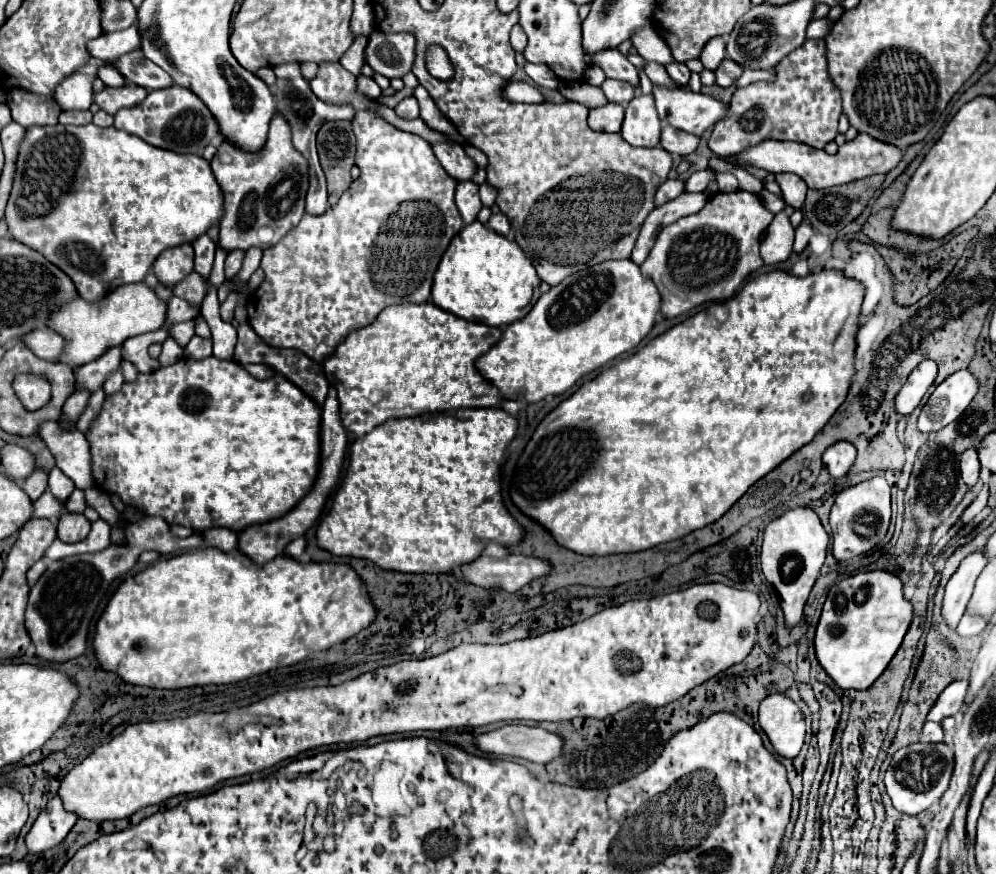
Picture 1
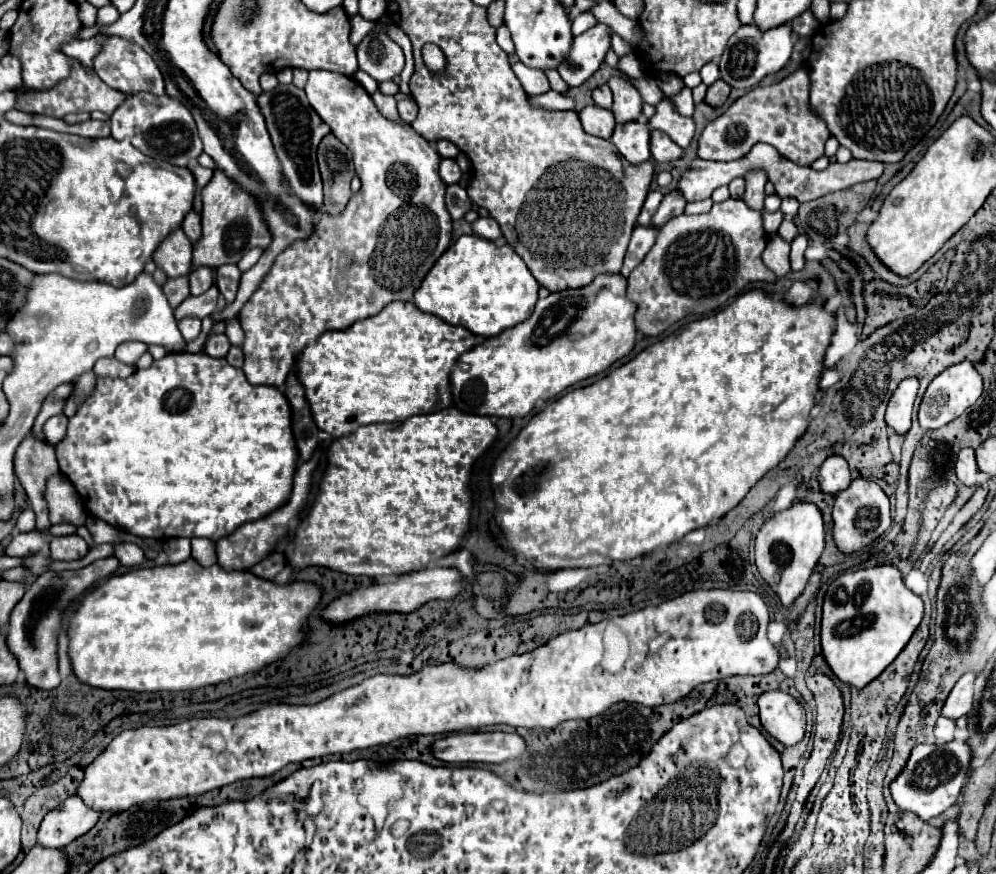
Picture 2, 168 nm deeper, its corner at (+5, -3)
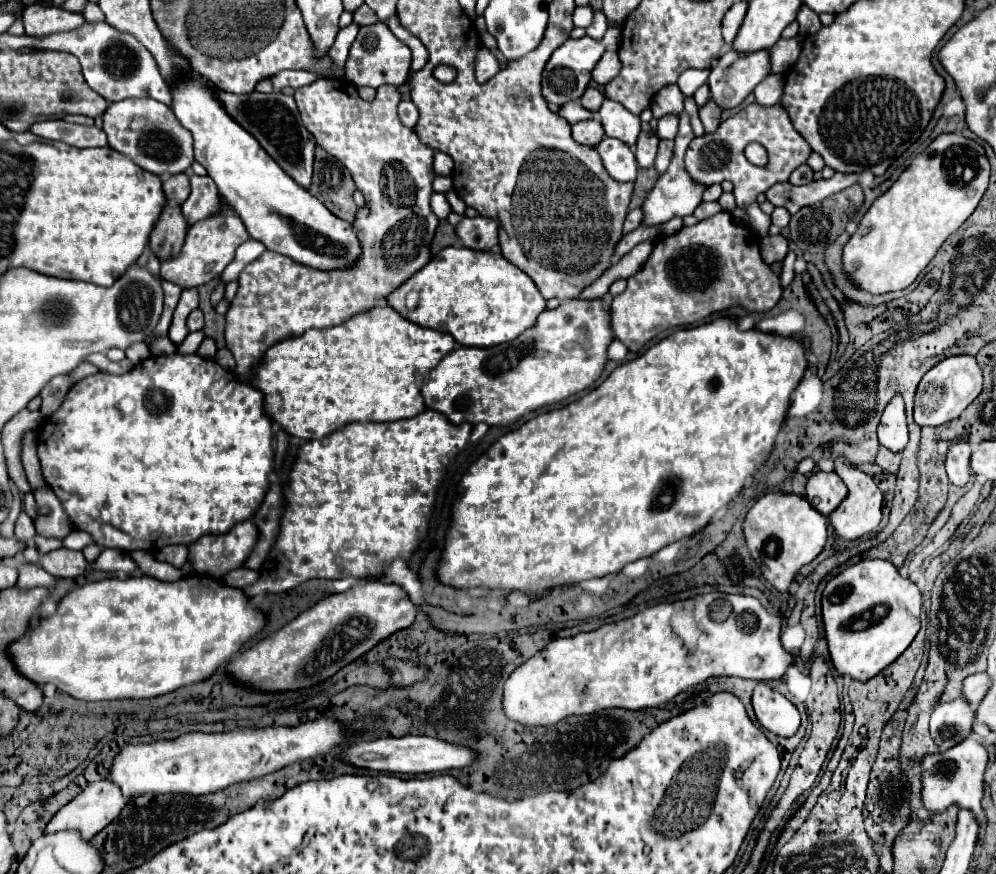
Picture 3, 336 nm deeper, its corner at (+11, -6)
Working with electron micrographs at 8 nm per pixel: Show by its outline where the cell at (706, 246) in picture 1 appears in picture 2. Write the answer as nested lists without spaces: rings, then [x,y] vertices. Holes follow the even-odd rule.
[[[726,199],[714,203],[710,213],[704,215],[680,215],[670,219],[656,235],[654,247],[648,251],[644,261],[630,273],[626,295],[636,305],[636,331],[644,337],[658,337],[666,327],[674,325],[686,315],[704,315],[728,303],[748,283],[768,281],[776,283],[776,275],[762,263],[768,235],[762,227],[762,213],[750,209],[742,199]]]

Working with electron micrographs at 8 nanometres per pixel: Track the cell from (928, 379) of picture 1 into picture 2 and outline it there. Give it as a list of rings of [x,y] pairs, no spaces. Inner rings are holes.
[[[910,377],[910,379],[904,379],[894,391],[894,395],[890,397],[890,403],[886,409],[886,425],[896,435],[906,435],[910,431],[912,405],[916,399],[916,391],[918,391],[918,379]]]

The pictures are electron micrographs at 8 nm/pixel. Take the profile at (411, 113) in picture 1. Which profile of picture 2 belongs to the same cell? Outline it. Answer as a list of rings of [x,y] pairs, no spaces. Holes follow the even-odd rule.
[[[406,97],[406,99],[398,101],[398,113],[406,123],[412,123],[418,115],[418,105],[410,97]]]

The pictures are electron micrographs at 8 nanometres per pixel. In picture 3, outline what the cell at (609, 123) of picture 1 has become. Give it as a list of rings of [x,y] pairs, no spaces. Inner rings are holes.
[[[592,118],[592,120],[582,120],[578,124],[572,126],[572,136],[576,142],[586,144],[586,146],[596,146],[602,138],[604,138],[604,126],[600,124],[600,120]]]

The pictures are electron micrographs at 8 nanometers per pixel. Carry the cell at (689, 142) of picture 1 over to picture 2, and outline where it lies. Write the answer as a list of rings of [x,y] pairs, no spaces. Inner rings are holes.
[[[652,131],[650,133],[650,153],[656,163],[668,163],[668,161],[680,159],[680,155],[684,151],[678,149],[676,145],[672,145],[672,141],[670,141],[670,137],[666,137],[666,133]]]

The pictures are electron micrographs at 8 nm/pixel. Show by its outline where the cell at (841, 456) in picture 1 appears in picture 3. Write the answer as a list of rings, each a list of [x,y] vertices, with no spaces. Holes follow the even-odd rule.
[[[814,472],[806,484],[806,500],[828,516],[846,498],[846,484],[836,472]]]

